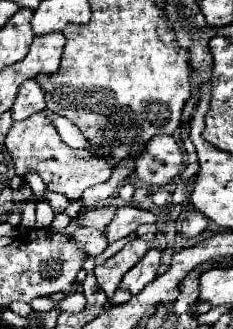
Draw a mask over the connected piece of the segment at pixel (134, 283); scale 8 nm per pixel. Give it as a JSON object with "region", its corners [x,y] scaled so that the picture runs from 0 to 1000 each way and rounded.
{"region":[[[639,757],[622,769],[622,787],[605,787],[605,799],[588,799],[528,842],[528,854],[511,860],[511,878],[494,884],[468,921],[536,921],[579,891],[597,891],[631,860],[648,860],[674,842],[674,824],[691,812],[691,781],[700,781],[700,757]]]}

